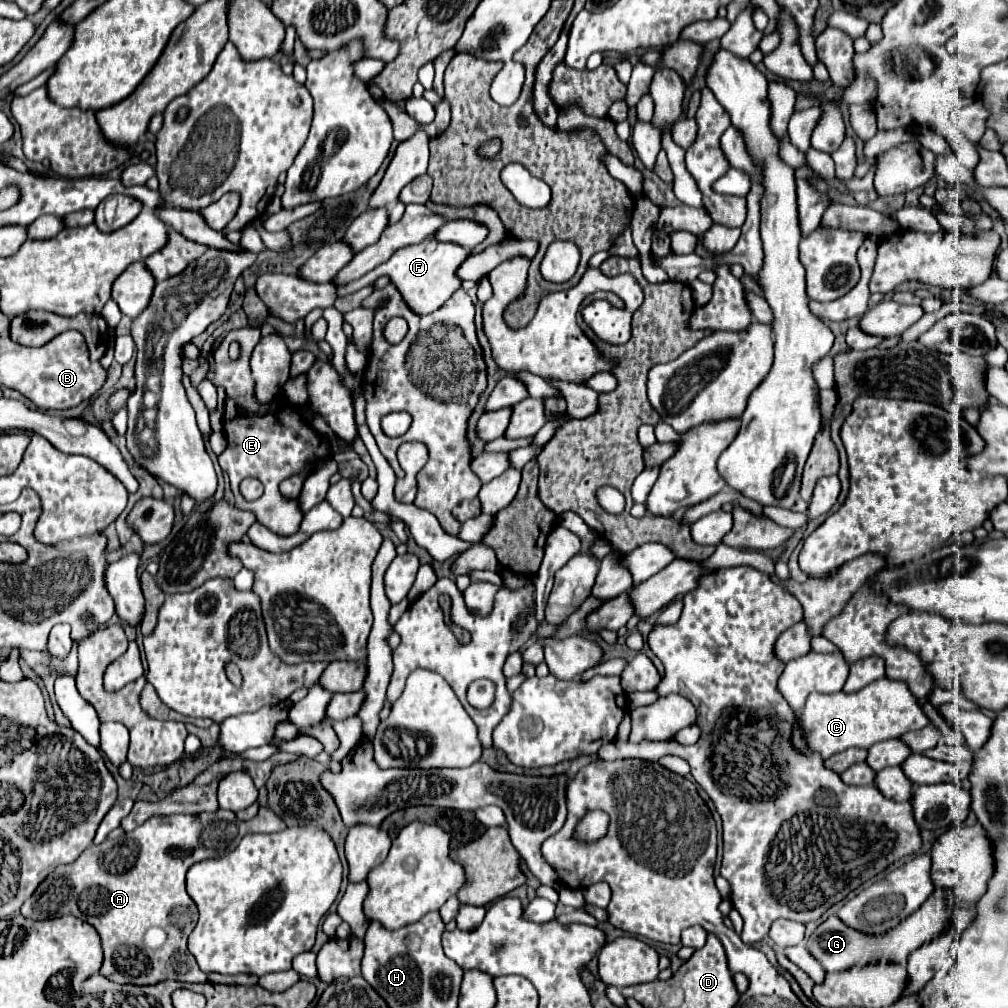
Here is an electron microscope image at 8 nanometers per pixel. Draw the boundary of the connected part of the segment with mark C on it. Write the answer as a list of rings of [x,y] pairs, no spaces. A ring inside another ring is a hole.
[[[880,678],[870,686],[862,688],[854,694],[810,694],[806,706],[800,714],[802,738],[808,750],[820,754],[824,760],[844,752],[848,748],[870,748],[876,742],[900,738],[910,730],[920,730],[928,724],[928,718],[916,704],[916,698],[910,694],[904,682],[894,682],[888,678]]]

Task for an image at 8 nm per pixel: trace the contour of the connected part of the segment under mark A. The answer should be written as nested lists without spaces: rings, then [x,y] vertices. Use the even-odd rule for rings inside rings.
[[[152,816],[136,830],[86,848],[72,864],[58,866],[22,904],[20,912],[30,920],[70,914],[92,924],[104,952],[100,974],[116,984],[148,986],[164,980],[208,982],[208,978],[220,984],[256,984],[258,978],[252,974],[206,976],[186,948],[188,934],[198,920],[196,904],[186,894],[186,870],[196,862],[214,858],[214,852],[204,846],[202,836],[204,824],[200,816]],[[148,926],[162,926],[166,930],[168,940],[162,948],[144,950],[142,932]]]

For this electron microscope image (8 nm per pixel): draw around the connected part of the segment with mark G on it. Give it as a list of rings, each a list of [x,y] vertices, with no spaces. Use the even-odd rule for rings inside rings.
[[[936,888],[932,892],[932,896],[914,914],[910,914],[898,926],[894,926],[882,934],[864,934],[864,932],[854,930],[848,924],[844,924],[838,916],[830,916],[812,932],[812,936],[806,942],[806,948],[822,964],[822,968],[826,972],[844,972],[850,968],[860,968],[860,966],[878,964],[878,962],[892,962],[892,964],[904,966],[908,956],[914,950],[928,944],[930,940],[942,936],[950,928],[952,916],[956,914],[954,900],[956,900],[956,896],[952,896],[952,890]]]

